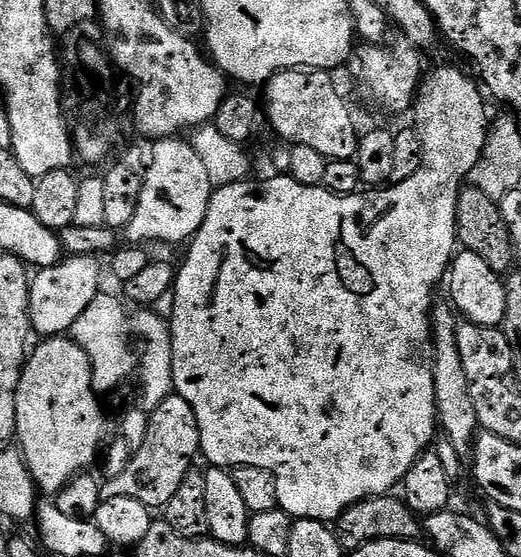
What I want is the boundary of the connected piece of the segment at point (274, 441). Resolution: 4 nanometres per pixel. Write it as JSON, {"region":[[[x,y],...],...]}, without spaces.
{"region":[[[442,65],[425,74],[420,96],[412,106],[413,124],[422,138],[423,159],[419,170],[410,179],[352,194],[336,194],[325,187],[304,186],[289,175],[271,175],[267,181],[247,179],[223,189],[214,189],[203,225],[189,242],[190,250],[182,266],[177,266],[172,290],[174,318],[171,316],[168,321],[174,393],[187,400],[195,411],[201,456],[206,456],[214,467],[262,468],[273,478],[277,508],[284,510],[289,517],[334,523],[353,505],[369,497],[387,496],[406,480],[410,468],[431,448],[434,432],[439,432],[430,310],[436,301],[434,288],[441,281],[443,284],[459,248],[457,205],[464,188],[462,180],[473,174],[488,136],[483,90],[471,77],[464,70],[453,69],[450,65]]]}

